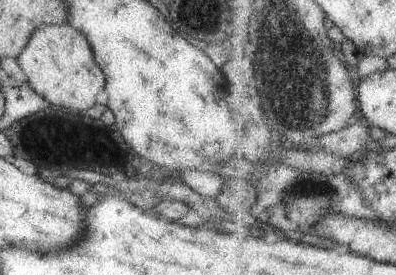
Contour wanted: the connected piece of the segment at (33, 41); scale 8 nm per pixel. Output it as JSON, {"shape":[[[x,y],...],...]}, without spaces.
{"shape":[[[68,23],[38,25],[16,60],[29,87],[47,103],[63,109],[83,111],[95,103],[95,95],[104,89],[104,75],[94,62],[88,41]]]}

